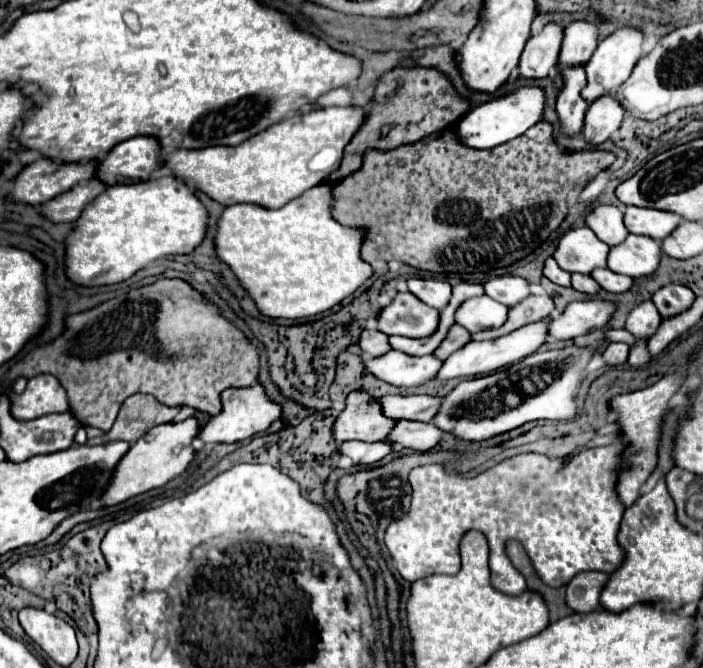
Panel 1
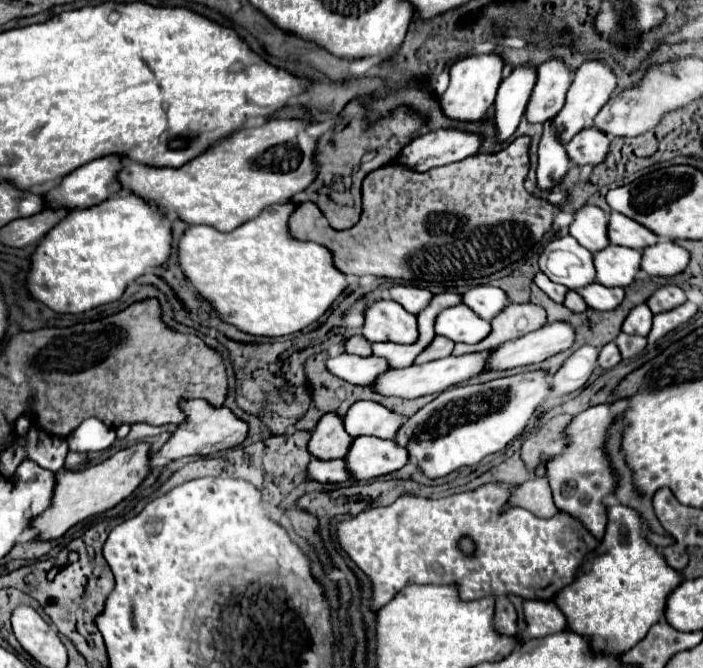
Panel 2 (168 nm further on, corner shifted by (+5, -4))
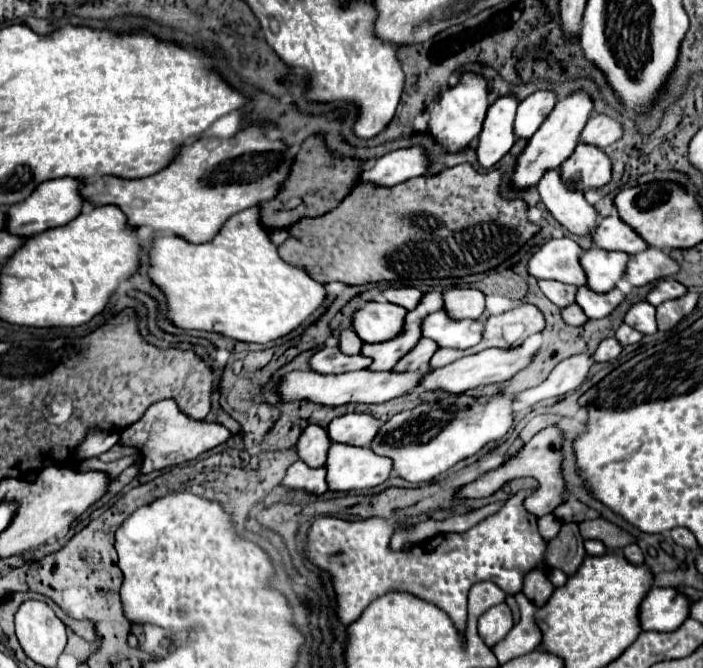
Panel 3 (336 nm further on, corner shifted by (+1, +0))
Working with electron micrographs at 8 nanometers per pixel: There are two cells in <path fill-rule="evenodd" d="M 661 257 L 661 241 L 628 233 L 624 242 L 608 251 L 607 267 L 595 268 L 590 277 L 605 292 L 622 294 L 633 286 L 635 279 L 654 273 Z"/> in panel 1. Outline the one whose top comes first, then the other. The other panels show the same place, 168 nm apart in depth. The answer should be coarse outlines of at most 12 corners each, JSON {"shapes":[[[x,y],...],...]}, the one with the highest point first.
{"shapes":[[[628,233],[607,267],[635,280],[654,273],[661,241]],[[606,268],[590,273],[600,289],[612,295],[622,294],[633,286],[630,276]]]}

